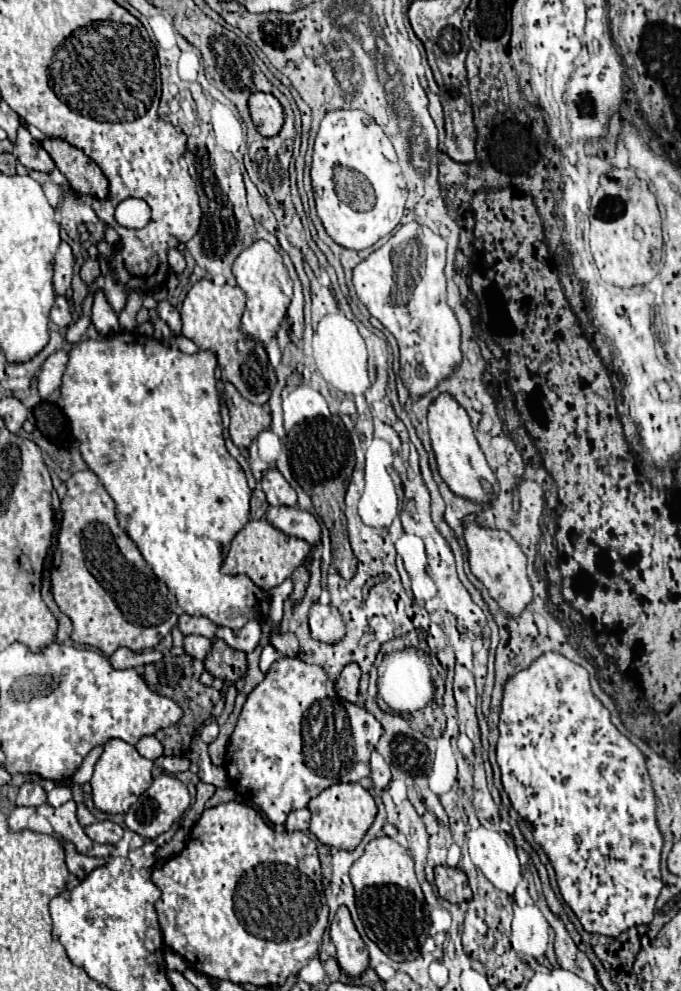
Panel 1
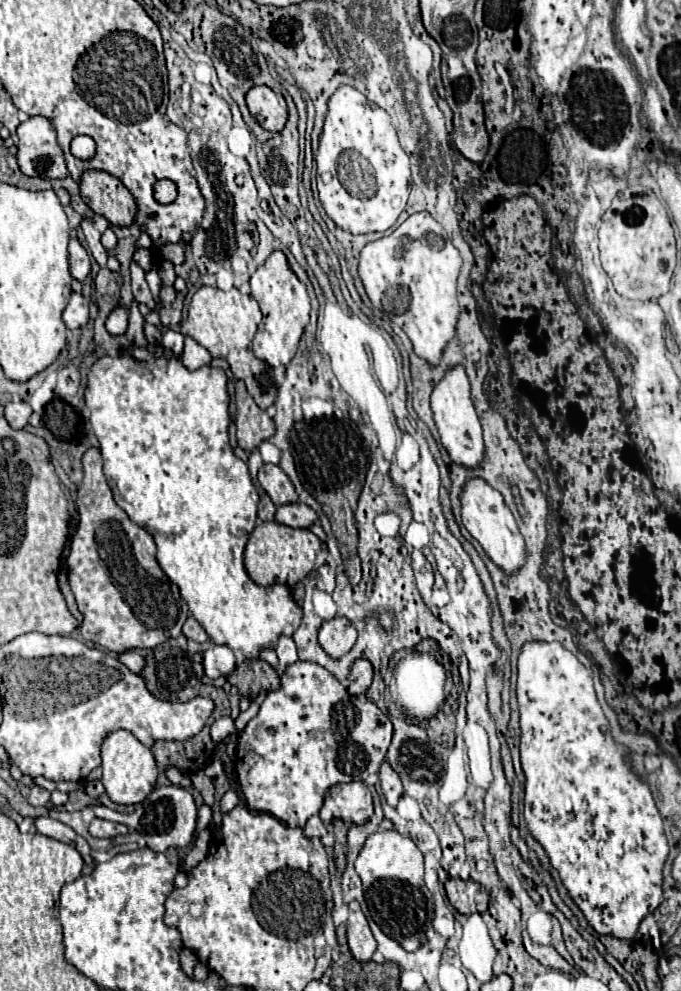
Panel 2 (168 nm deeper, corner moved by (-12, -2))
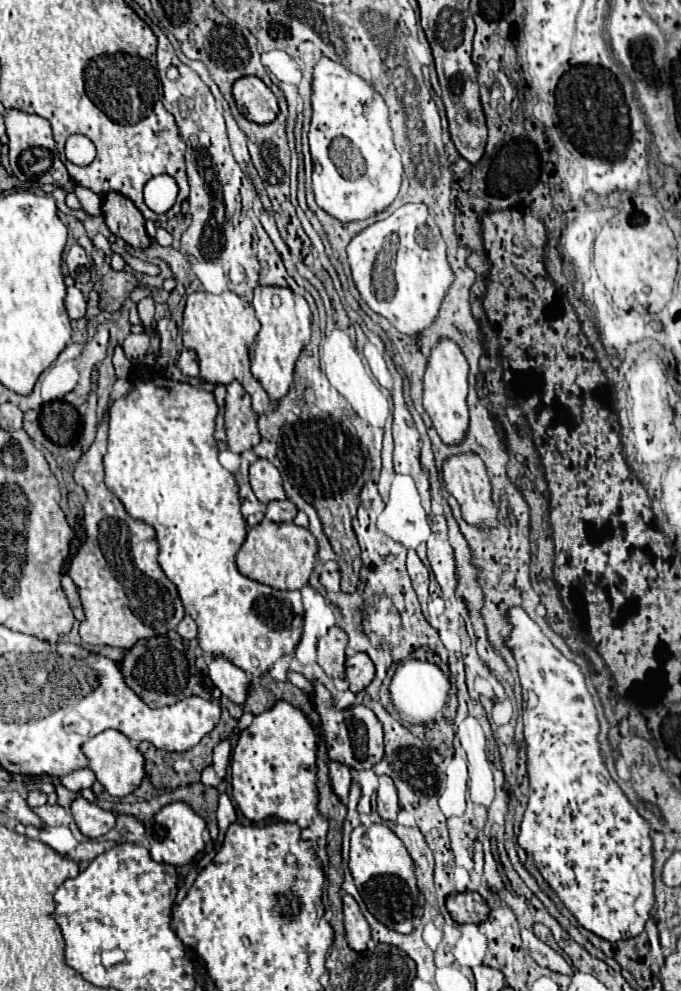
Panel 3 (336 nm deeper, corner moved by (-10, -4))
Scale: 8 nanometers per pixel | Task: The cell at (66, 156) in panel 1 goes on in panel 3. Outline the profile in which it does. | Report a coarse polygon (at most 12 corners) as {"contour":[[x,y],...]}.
{"contour":[[120,192],[102,196],[110,232],[146,248],[140,210]]}

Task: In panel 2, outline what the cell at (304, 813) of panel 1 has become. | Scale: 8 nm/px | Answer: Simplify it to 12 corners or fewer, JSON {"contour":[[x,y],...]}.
{"contour":[[312,816],[304,826],[304,836],[322,838],[326,830],[320,816]]}

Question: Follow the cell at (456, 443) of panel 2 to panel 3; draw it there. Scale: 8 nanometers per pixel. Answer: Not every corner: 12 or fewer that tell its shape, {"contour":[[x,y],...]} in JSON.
{"contour":[[444,338],[424,374],[424,410],[442,442],[470,424],[468,362]]}

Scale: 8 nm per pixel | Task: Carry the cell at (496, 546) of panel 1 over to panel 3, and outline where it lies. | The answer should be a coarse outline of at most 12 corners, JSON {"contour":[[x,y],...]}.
{"contour":[[476,454],[444,462],[446,490],[476,528],[498,528],[498,506]]}

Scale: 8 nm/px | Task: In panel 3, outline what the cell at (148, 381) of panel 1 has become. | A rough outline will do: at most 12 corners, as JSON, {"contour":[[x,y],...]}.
{"contour":[[136,374],[104,482],[156,530],[204,652],[260,676],[300,590],[238,572],[212,392]]}

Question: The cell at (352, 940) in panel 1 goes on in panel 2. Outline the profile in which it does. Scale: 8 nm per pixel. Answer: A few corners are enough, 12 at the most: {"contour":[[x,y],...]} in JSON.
{"contour":[[348,904],[348,946],[358,962],[372,960],[376,940],[360,904]]}

